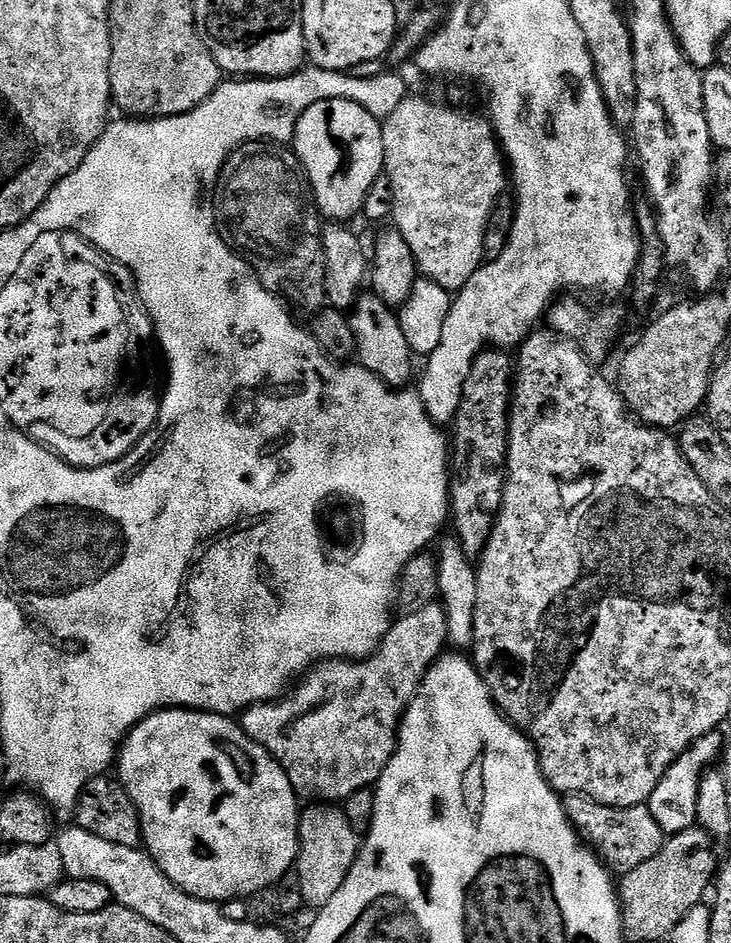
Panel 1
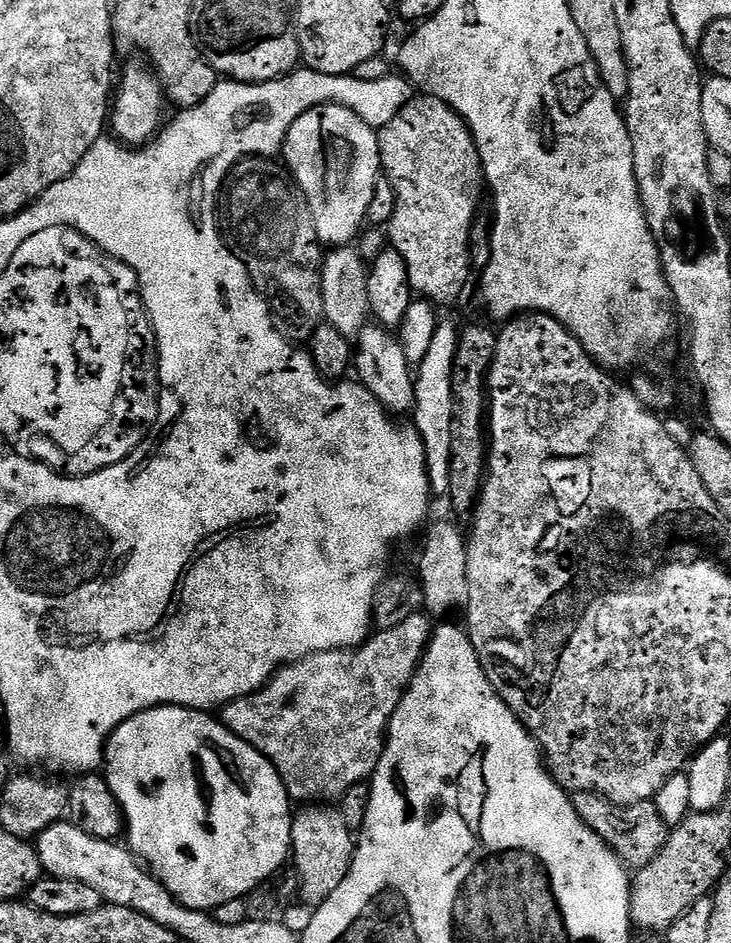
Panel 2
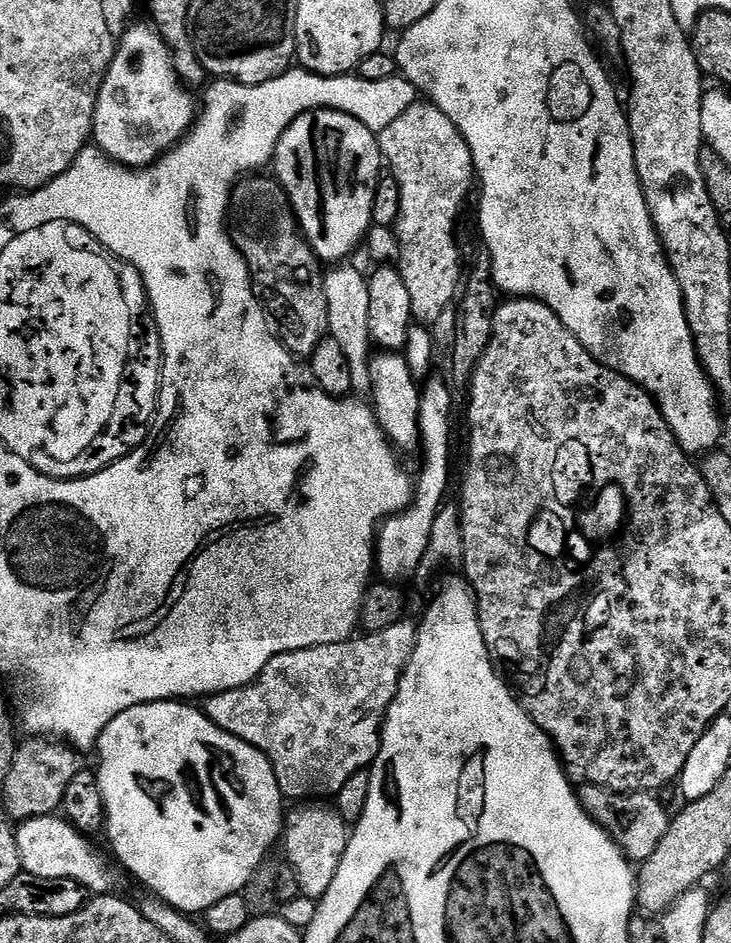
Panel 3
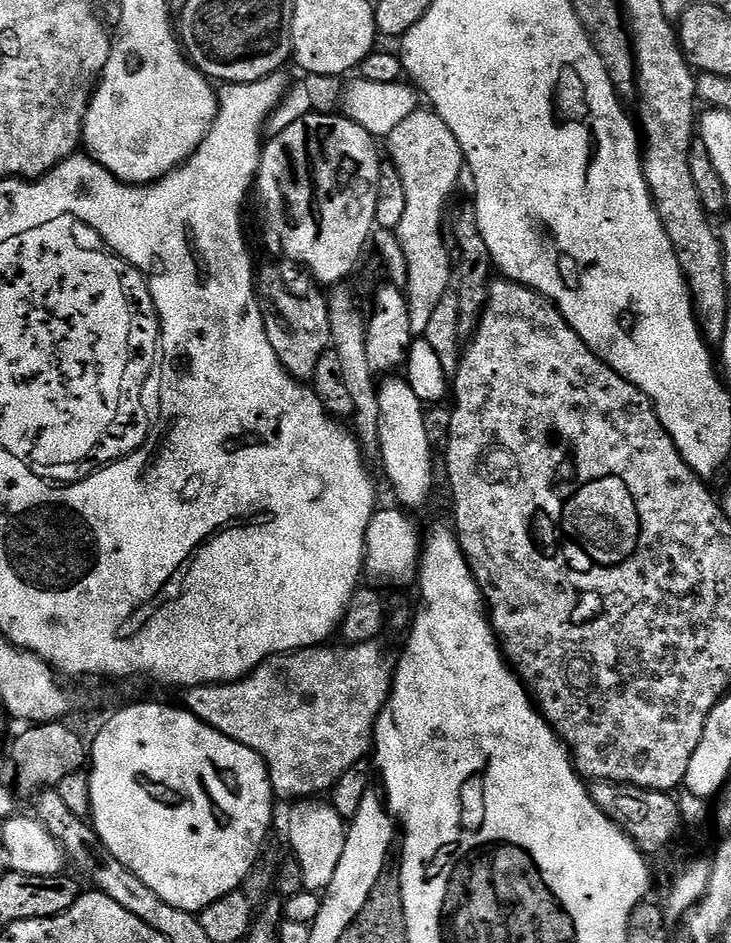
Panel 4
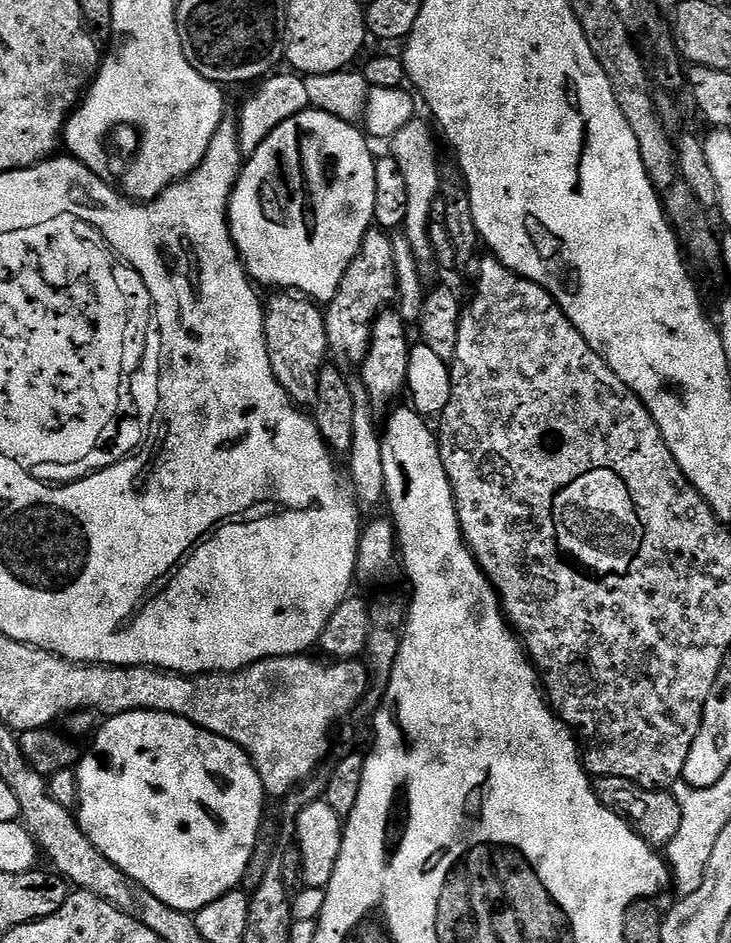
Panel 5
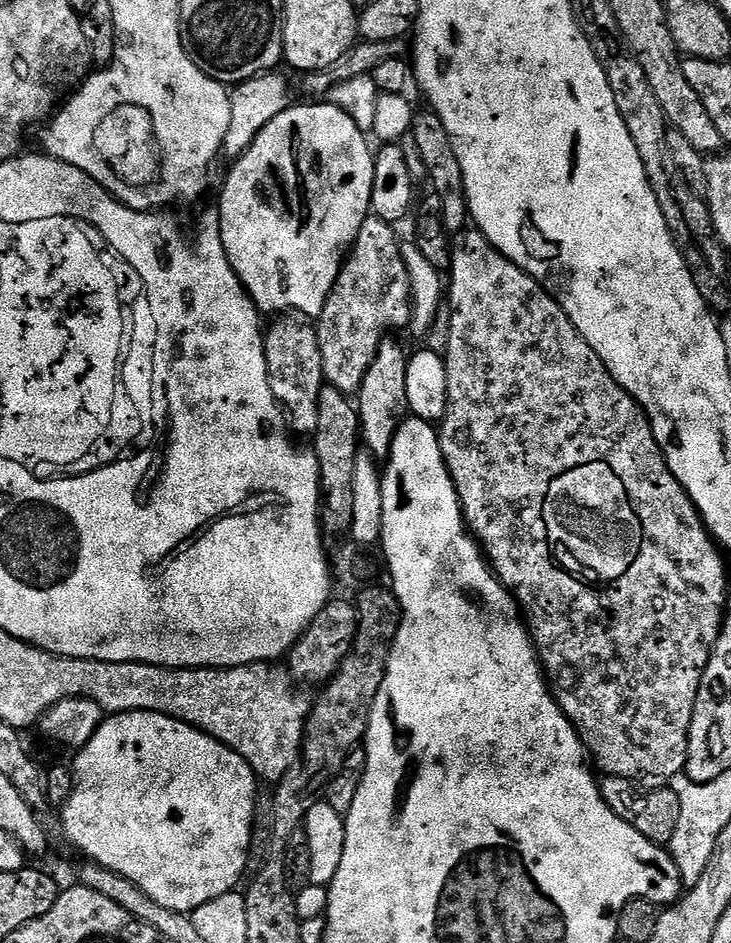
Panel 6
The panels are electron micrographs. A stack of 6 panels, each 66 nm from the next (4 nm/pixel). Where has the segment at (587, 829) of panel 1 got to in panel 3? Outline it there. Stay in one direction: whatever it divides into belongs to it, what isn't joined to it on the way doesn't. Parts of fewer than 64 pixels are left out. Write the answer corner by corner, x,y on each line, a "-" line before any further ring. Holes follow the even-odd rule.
582,784
576,788
582,810
602,831
619,846
621,852
632,862
643,862
658,850
670,823
670,812
664,809
659,795
650,792
610,792
593,784

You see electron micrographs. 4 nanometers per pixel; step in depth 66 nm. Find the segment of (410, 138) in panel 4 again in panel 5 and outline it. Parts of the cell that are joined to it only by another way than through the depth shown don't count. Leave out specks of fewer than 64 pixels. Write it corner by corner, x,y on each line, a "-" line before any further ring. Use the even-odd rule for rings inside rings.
413,119
407,123
390,141
390,154
401,167
402,176
406,181
407,204
406,222
402,229
415,254
421,269
426,270
434,260
434,250
430,240
430,216
436,206
440,191
440,161
436,152
436,144
429,128
420,121

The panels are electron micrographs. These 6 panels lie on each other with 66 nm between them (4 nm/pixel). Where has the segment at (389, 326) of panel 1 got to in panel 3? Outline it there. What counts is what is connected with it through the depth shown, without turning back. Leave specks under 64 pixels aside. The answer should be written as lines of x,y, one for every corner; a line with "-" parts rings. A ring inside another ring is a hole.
377,351
368,361
370,370
370,404
376,413
380,429
388,438
393,449
401,453
420,448
420,394
417,377
412,375
403,354
-
417,384
417,388
416,388
-
372,399
372,400
371,400
-
401,448
401,449
400,449

